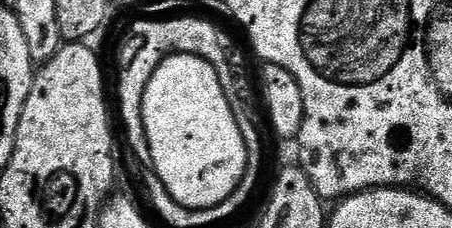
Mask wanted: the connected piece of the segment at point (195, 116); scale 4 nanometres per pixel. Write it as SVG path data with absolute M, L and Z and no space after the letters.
M169 55L144 89L142 102L144 129L154 162L152 171L180 205L193 211L220 205L242 184L246 177L246 146L232 105L220 85L216 69L199 55Z

